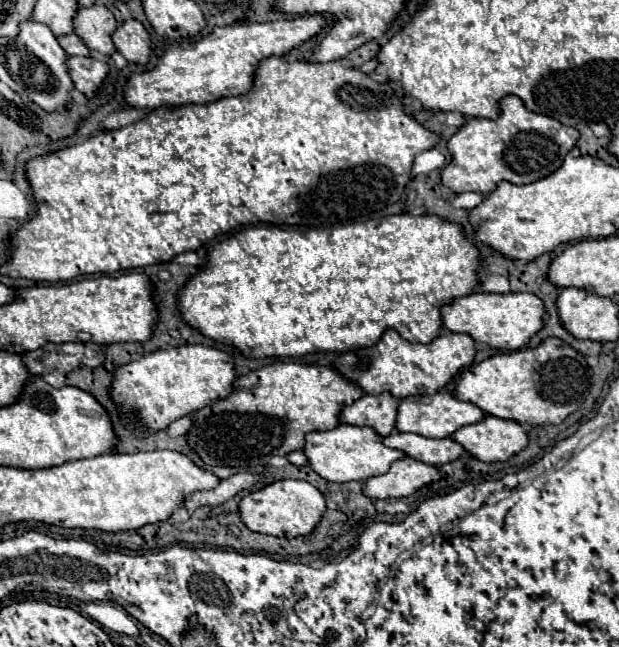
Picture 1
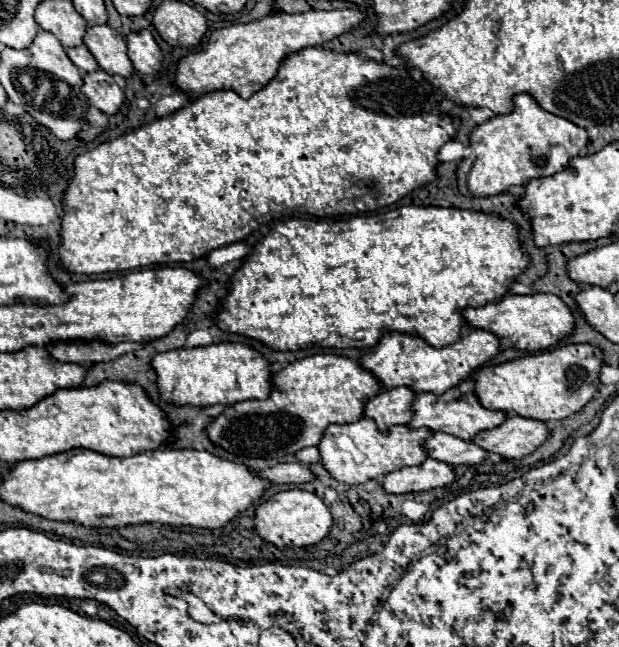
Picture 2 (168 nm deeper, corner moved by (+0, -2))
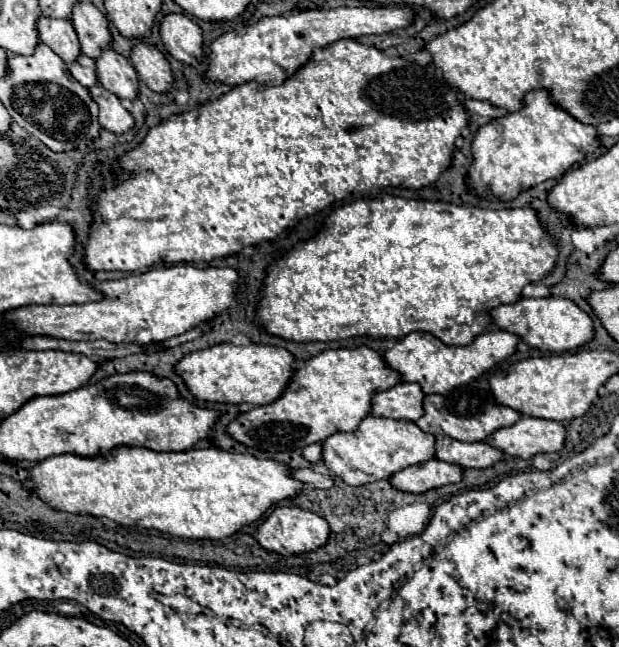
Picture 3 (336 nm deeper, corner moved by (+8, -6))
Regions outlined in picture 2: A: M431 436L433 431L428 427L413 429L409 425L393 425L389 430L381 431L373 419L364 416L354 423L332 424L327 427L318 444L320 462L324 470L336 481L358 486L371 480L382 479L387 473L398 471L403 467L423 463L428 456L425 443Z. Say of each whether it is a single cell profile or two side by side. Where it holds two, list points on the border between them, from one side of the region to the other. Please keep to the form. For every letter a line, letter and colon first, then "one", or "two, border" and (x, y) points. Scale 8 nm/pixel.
A: one

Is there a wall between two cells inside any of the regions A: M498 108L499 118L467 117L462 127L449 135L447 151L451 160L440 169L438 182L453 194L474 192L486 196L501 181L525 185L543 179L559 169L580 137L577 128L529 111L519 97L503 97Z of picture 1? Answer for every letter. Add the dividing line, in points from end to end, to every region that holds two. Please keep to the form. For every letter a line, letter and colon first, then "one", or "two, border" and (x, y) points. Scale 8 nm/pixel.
A: one

